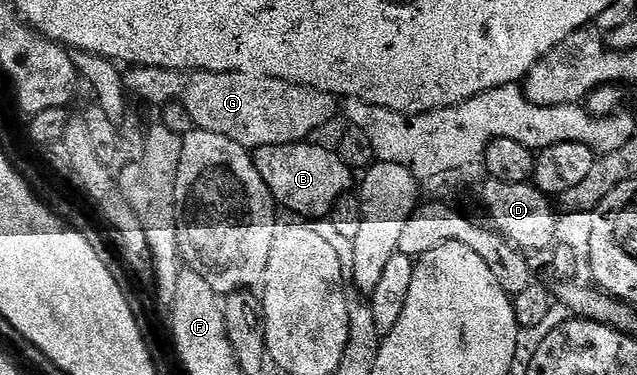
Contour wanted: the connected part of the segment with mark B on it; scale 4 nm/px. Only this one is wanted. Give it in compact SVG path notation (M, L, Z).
M307 141L286 146L259 146L252 151L253 163L267 184L269 195L278 207L286 206L293 216L321 214L330 211L337 199L346 193L351 170L332 150L310 146Z

